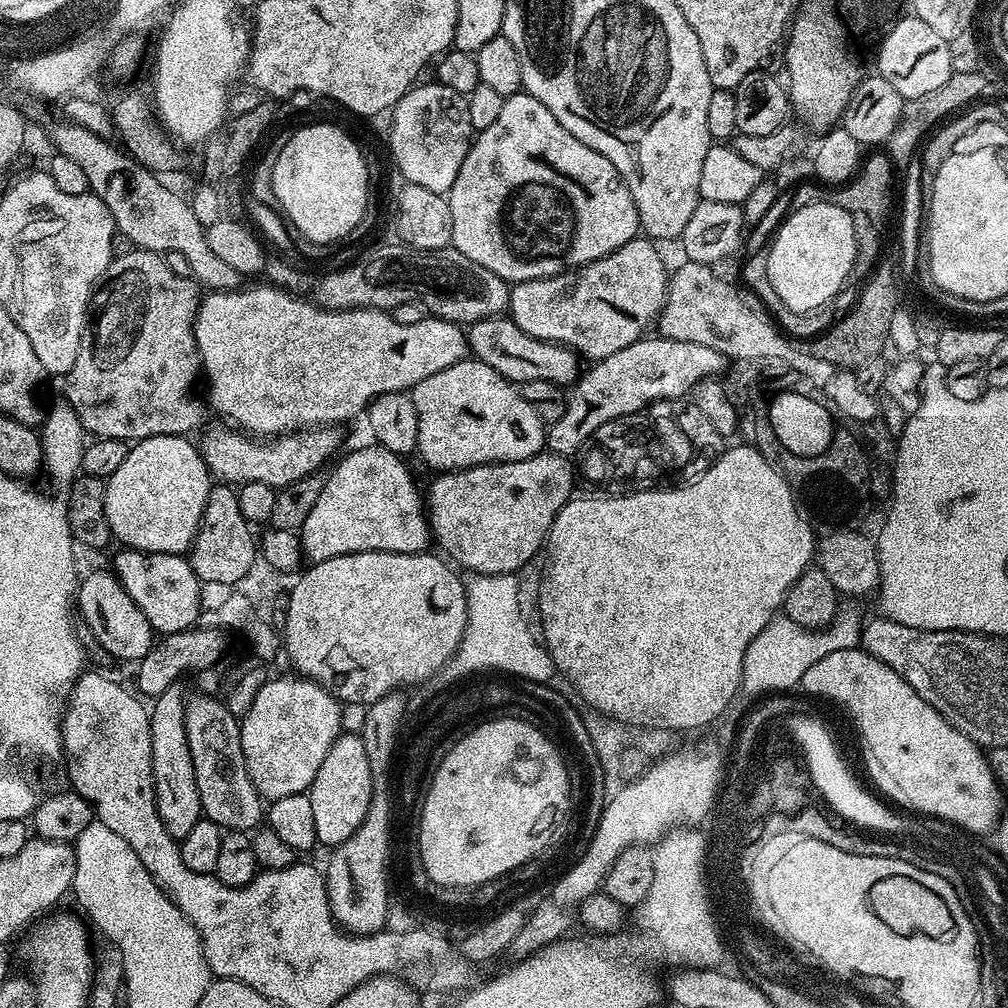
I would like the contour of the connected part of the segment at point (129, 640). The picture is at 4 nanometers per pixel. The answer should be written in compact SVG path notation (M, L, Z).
M111 571L92 572L88 577L81 579L78 584L78 612L84 615L92 636L112 656L120 660L138 662L152 649L154 630L138 610L134 598L126 594L122 582Z

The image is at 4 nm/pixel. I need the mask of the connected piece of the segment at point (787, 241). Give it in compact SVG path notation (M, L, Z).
M813 202L787 215L772 240L772 249L766 252L770 282L778 290L778 298L795 312L831 305L840 287L849 283L854 266L856 244L852 216L831 202Z

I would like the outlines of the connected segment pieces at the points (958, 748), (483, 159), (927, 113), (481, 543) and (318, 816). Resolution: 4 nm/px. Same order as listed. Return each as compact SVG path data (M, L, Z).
M860 646L834 650L834 654L826 654L826 658L814 662L814 666L802 674L799 687L805 688L812 696L837 700L852 715L856 732L860 735L860 744L864 747L868 772L889 801L897 800L902 807L917 814L939 812L939 815L952 817L952 820L960 821L969 828L987 828L991 824L996 809L1002 806L1002 789L996 782L985 749L959 732L942 714L938 714L938 710L922 699L914 686L890 670L886 662L874 658Z
M523 90L515 92L507 97L502 106L502 111L498 113L498 118L491 126L486 126L486 130L476 132L470 150L462 162L462 170L458 170L458 178L454 178L454 186L446 194L448 205L450 206L450 222L452 223L451 247L456 248L470 262L478 262L478 266L486 266L498 278L502 278L509 285L521 284L527 280L541 280L547 276L556 276L559 272L580 267L581 264L589 264L622 246L626 242L637 239L641 231L638 210L634 206L634 198L630 198L630 190L621 180L618 170L610 162L610 158L602 158L598 150L590 150L586 142L578 142L538 98L534 98Z
M953 72L950 78L946 78L943 86L938 86L938 90L930 90L930 94L922 94L913 100L905 100L904 109L898 118L898 126L894 126L894 134L890 134L886 145L886 155L893 165L897 169L905 169L910 158L917 155L922 141L937 125L947 121L953 114L975 105L984 96L982 95L984 84L986 84L986 78L981 73Z
M547 450L540 451L537 456L530 458L522 458L514 462L502 462L501 464L479 464L473 468L461 468L455 472L445 472L437 475L437 480L433 482L432 489L426 492L426 515L430 525L431 535L438 543L444 547L443 555L445 557L453 556L462 567L468 568L469 573L481 572L482 574L490 574L491 576L507 576L509 574L519 573L524 563L531 558L548 538L548 532L552 528L554 518L558 514L558 510L562 510L562 506L573 499L572 492L572 463L573 461L566 456L560 456L557 452Z
M359 735L337 736L326 758L322 758L322 766L318 766L318 774L307 795L310 806L314 806L314 830L321 845L335 846L346 842L346 838L362 826L372 797L372 775L370 762L366 762L366 746Z

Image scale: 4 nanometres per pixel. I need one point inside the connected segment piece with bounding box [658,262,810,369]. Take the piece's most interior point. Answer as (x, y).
(732, 320)

